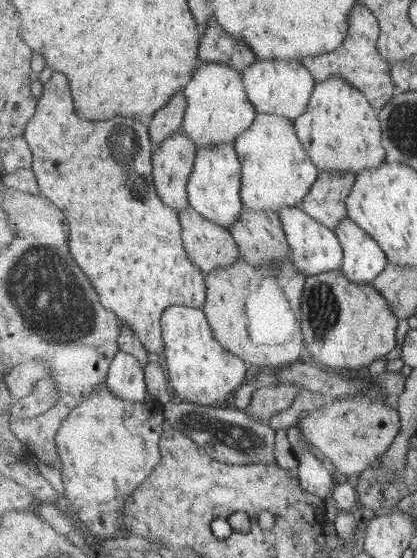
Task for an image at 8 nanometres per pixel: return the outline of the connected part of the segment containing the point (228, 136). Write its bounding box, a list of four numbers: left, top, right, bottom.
[182,62,257,149]

